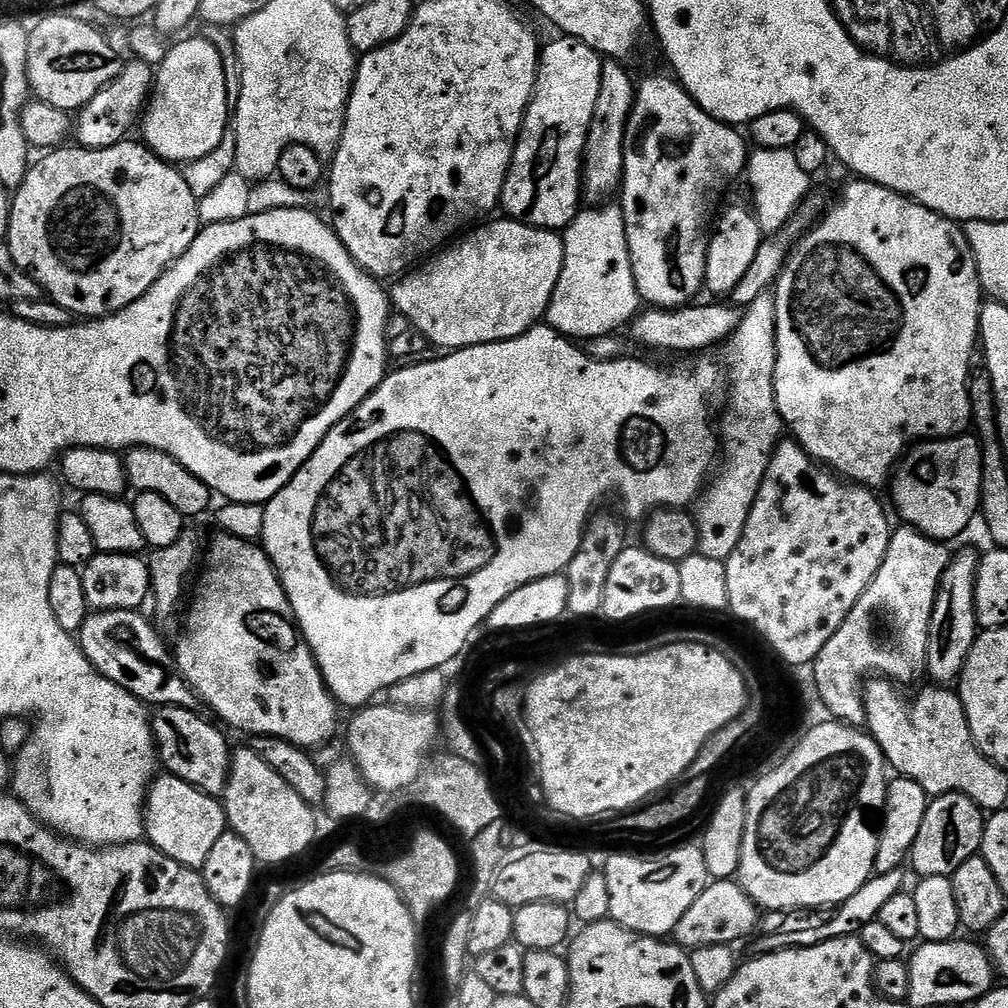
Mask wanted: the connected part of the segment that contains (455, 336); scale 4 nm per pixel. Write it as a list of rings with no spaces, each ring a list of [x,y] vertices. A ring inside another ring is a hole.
[[[511,218],[499,219],[481,223],[472,230],[477,232],[469,231],[463,237],[465,240],[461,244],[445,247],[427,262],[399,277],[398,282],[393,283],[396,285],[390,288],[391,307],[395,311],[397,308],[420,331],[429,345],[440,350],[455,350],[513,340],[545,319],[554,286],[558,286],[562,274],[564,237],[551,228],[535,228]]]

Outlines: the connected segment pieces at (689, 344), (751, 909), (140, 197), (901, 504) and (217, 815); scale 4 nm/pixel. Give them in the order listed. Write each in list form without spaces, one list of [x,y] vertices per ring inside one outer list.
[[[693,302],[682,308],[645,307],[630,321],[632,336],[644,348],[658,348],[662,352],[705,353],[714,344],[722,345],[738,330],[741,309],[731,302],[700,304]]]
[[[735,879],[712,880],[708,887],[694,898],[694,906],[682,914],[674,933],[675,943],[685,950],[710,946],[711,944],[735,945],[735,940],[757,931],[762,916],[758,905],[744,893],[744,888]]]
[[[129,138],[123,140],[120,144],[115,144],[109,148],[82,148],[79,146],[61,146],[55,150],[49,151],[40,161],[33,163],[28,169],[26,178],[22,186],[15,189],[14,195],[10,200],[10,211],[8,213],[8,235],[6,237],[6,247],[14,258],[18,267],[30,274],[34,282],[40,284],[41,293],[47,299],[52,300],[58,306],[70,310],[73,317],[76,318],[99,318],[101,316],[112,316],[115,312],[121,312],[126,306],[138,302],[154,282],[169,266],[194,242],[194,238],[200,233],[202,223],[199,218],[198,199],[191,193],[191,188],[186,184],[186,178],[179,167],[173,166],[160,156],[155,156],[151,148],[143,143]]]
[[[961,434],[951,438],[941,438],[939,440],[925,440],[917,443],[915,446],[909,447],[905,451],[902,459],[899,461],[898,467],[895,469],[894,475],[890,480],[890,489],[892,488],[892,500],[896,503],[896,512],[901,516],[903,523],[910,528],[917,528],[922,534],[926,534],[931,540],[941,542],[952,542],[955,536],[960,536],[972,524],[972,519],[977,519],[980,510],[980,487],[982,486],[982,450],[980,449],[980,441],[975,435]]]
[[[160,774],[148,785],[148,798],[144,802],[147,843],[162,854],[174,858],[174,862],[187,868],[203,869],[214,842],[218,842],[218,838],[222,838],[229,828],[223,803],[217,797],[208,796],[202,790],[190,786],[190,782],[171,774]]]

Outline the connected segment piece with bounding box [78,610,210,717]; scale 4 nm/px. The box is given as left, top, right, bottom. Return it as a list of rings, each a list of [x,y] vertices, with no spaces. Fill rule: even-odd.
[[[140,610],[89,611],[78,633],[78,643],[84,656],[98,674],[110,678],[110,682],[122,686],[122,690],[134,694],[134,698],[146,706],[185,708],[207,717],[210,712],[208,705],[185,682],[176,666],[173,649],[160,641],[155,628],[157,625],[151,619],[148,621],[144,614]]]

